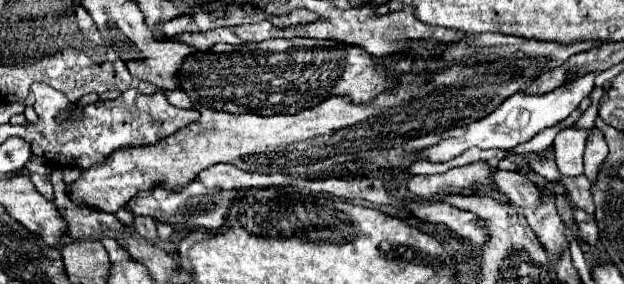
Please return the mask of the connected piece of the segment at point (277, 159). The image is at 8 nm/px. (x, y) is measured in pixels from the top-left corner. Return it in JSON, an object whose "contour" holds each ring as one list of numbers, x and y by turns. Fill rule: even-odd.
{"contour":[[516,52,508,60,458,62,438,74,400,76,396,78,394,88,384,90,364,106,350,102,348,96,330,96,314,108,278,116,218,112,199,102,192,103,182,90,164,90,170,104,200,111,200,120,158,144,124,148,110,154,104,162,82,172,82,178,72,184,70,198,76,204,116,214,140,190,152,190,156,182,162,182,160,188,164,190,184,188,194,182,204,168,218,162,234,164,244,172,314,176,344,162,390,152,392,148,400,148,408,140,426,132,440,134,456,126,466,128,470,122,492,114,512,94,522,92,534,76,548,68,548,62,550,60,542,56,530,56,524,52]]}

